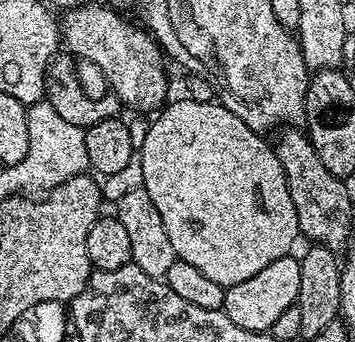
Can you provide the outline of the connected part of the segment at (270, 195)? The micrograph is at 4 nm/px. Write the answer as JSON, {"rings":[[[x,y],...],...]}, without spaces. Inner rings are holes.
{"rings":[[[171,99],[150,120],[148,134],[144,134],[144,146],[140,149],[142,187],[148,190],[148,198],[156,202],[160,218],[164,218],[164,230],[168,230],[175,257],[196,266],[212,282],[231,288],[236,282],[252,278],[252,274],[260,274],[276,258],[291,255],[290,247],[300,240],[296,206],[292,206],[292,194],[288,194],[278,155],[259,133],[253,132],[221,102],[177,99]]]}

